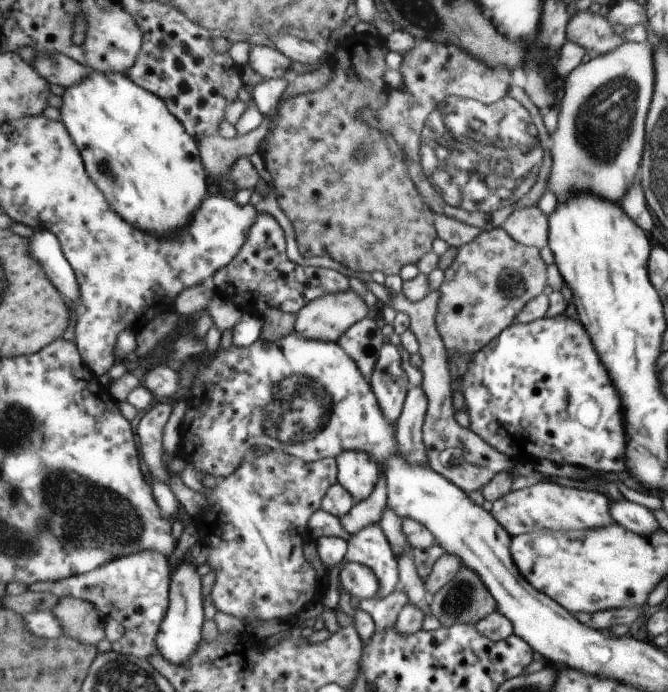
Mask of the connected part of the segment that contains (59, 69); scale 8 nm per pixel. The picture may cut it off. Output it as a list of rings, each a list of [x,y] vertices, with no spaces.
[[[42,54],[36,58],[33,66],[37,72],[49,80],[49,84],[57,84],[64,88],[81,84],[92,69],[64,54]]]

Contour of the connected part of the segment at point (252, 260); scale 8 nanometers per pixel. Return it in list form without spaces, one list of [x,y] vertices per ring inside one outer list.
[[[258,214],[256,223],[249,231],[246,243],[239,254],[227,266],[211,276],[216,293],[225,297],[243,313],[252,312],[255,302],[265,302],[269,308],[296,314],[301,307],[325,294],[350,290],[348,278],[335,270],[324,267],[293,264],[285,256],[283,230],[269,214]]]

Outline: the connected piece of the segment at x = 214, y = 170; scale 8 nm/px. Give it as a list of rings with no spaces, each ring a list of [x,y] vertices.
[[[262,116],[261,124],[254,128],[253,132],[236,135],[232,139],[226,139],[219,135],[203,136],[197,140],[200,144],[201,164],[210,176],[225,176],[231,168],[231,164],[239,158],[258,152],[260,143],[268,131],[270,122],[267,116]]]

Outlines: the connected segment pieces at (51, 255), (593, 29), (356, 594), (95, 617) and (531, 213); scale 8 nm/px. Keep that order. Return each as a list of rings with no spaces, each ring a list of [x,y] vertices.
[[[35,230],[29,237],[29,252],[35,260],[41,260],[41,266],[50,280],[71,303],[81,296],[77,274],[63,252],[59,237],[53,231]]]
[[[580,5],[571,19],[567,20],[565,38],[584,48],[585,53],[590,52],[595,56],[607,54],[617,44],[625,42],[620,34],[615,34],[605,18],[588,5]]]
[[[355,562],[343,564],[338,579],[345,593],[353,598],[373,598],[379,588],[375,574],[366,566],[355,564]]]
[[[65,597],[53,608],[65,635],[85,644],[99,644],[105,640],[105,621],[97,607],[86,600]]]
[[[536,205],[518,208],[500,226],[517,244],[548,246],[548,219]]]

